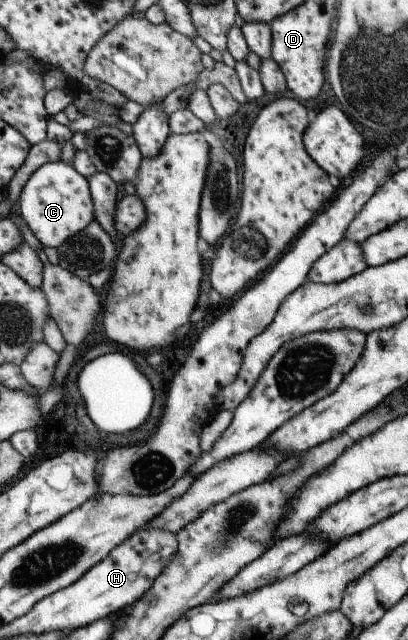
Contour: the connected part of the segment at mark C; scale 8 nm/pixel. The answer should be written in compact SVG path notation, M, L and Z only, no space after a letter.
M60 160L43 164L30 175L20 191L16 206L17 214L42 248L50 246L57 249L65 240L84 230L94 219L87 180L72 165Z

